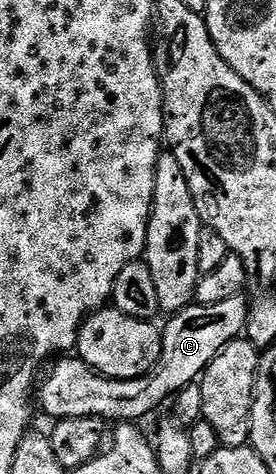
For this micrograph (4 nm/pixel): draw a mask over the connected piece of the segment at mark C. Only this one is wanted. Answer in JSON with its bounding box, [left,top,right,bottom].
[39,300,250,424]

